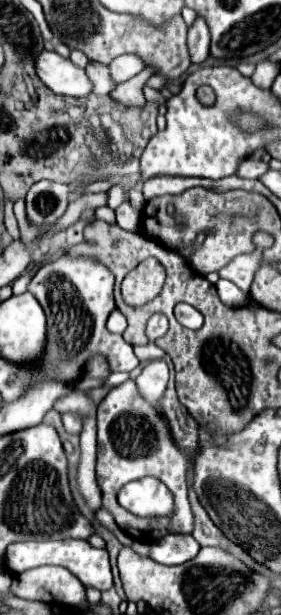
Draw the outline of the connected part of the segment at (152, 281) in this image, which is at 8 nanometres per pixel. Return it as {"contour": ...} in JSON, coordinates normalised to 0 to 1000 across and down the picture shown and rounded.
{"contour":[[[534,418],[463,441],[431,462],[431,476],[456,496],[512,496],[562,480],[584,463],[591,442],[569,426]]]}

